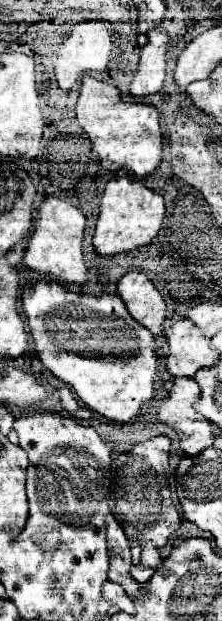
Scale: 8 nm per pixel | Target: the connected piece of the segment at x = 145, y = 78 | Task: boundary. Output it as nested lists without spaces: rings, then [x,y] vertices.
[[[153,29],[147,33],[147,43],[141,49],[141,61],[137,75],[131,81],[131,93],[135,97],[145,97],[159,93],[165,85],[167,51],[171,49],[171,39],[163,29]]]

